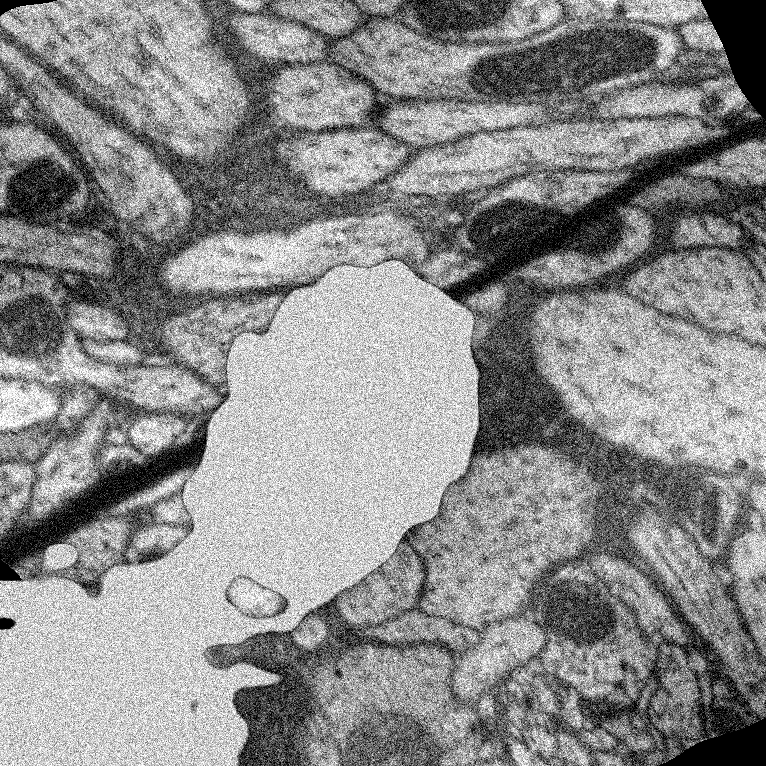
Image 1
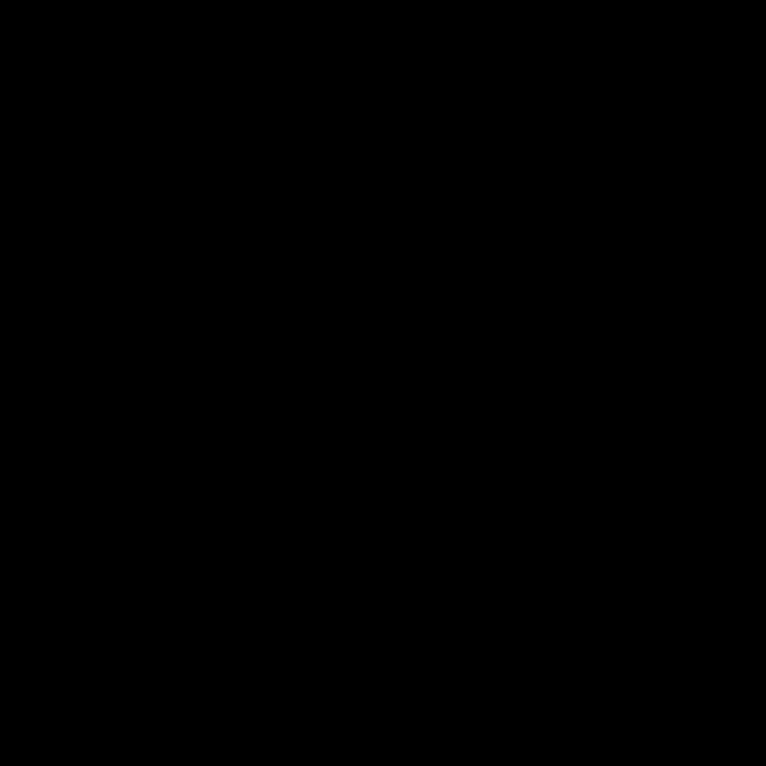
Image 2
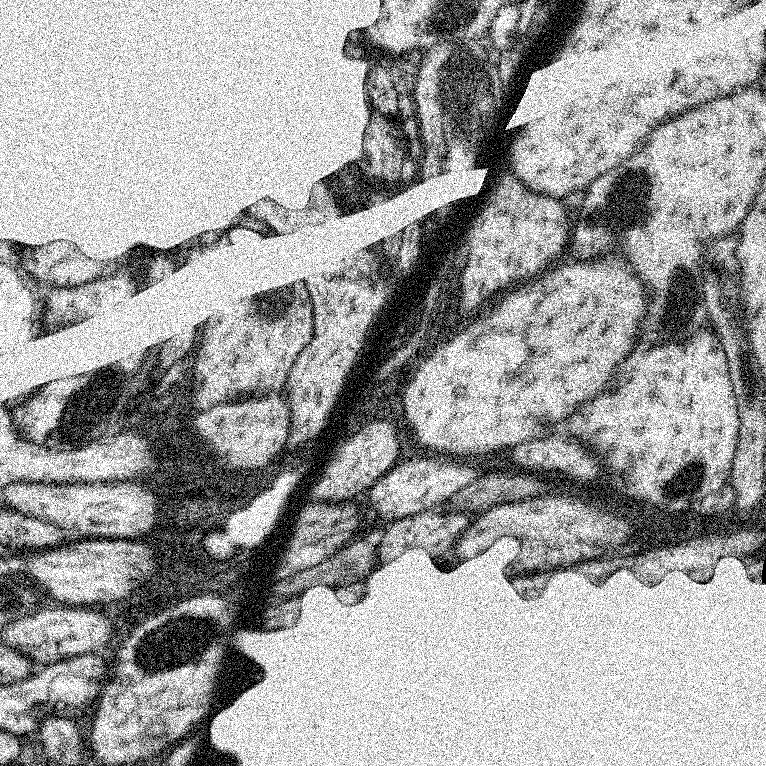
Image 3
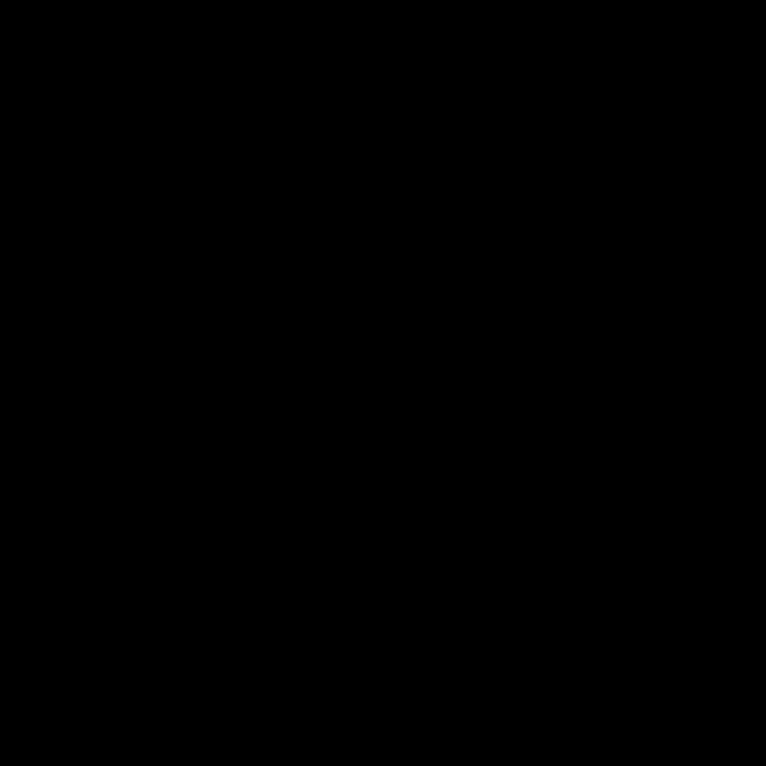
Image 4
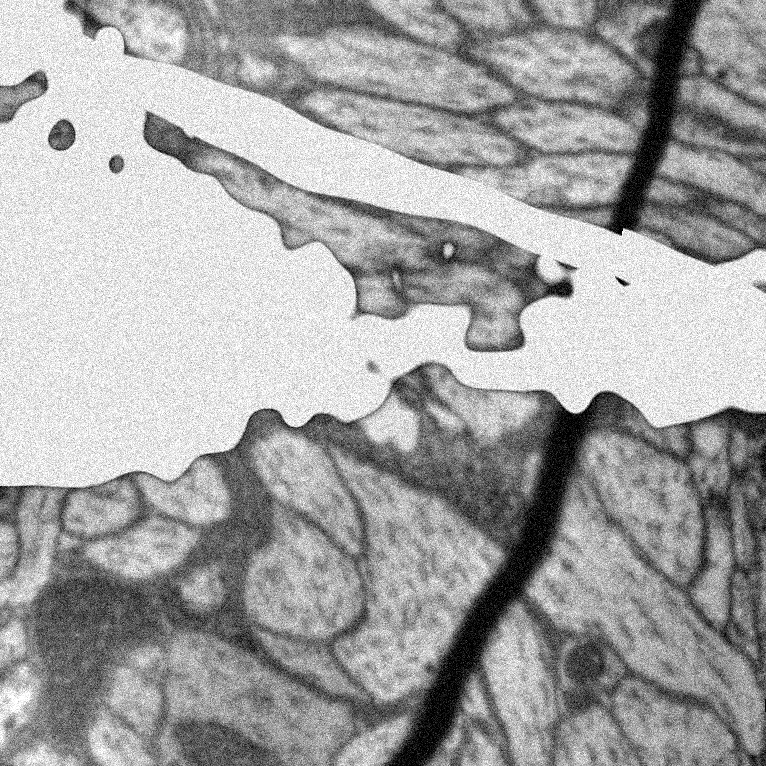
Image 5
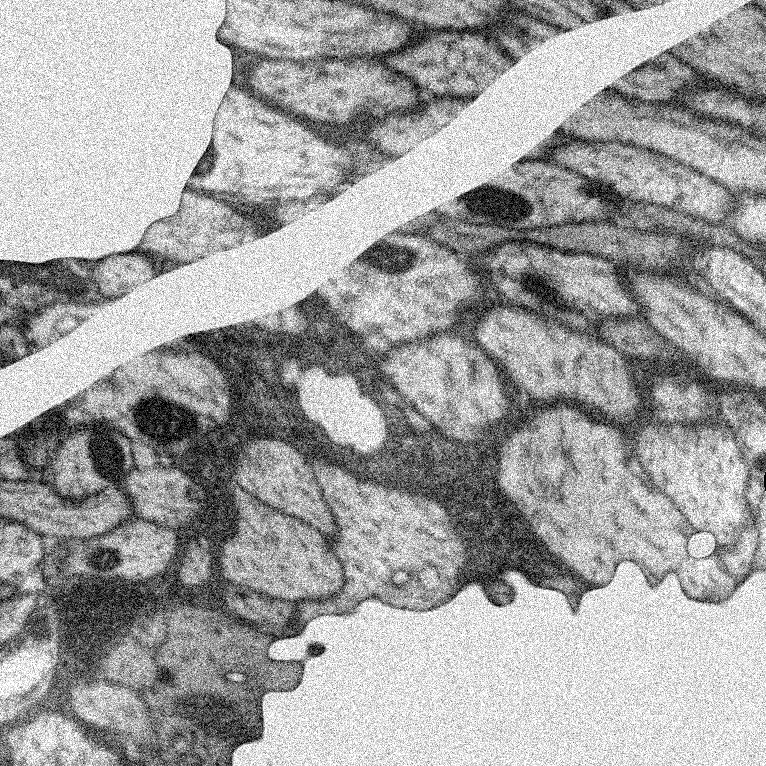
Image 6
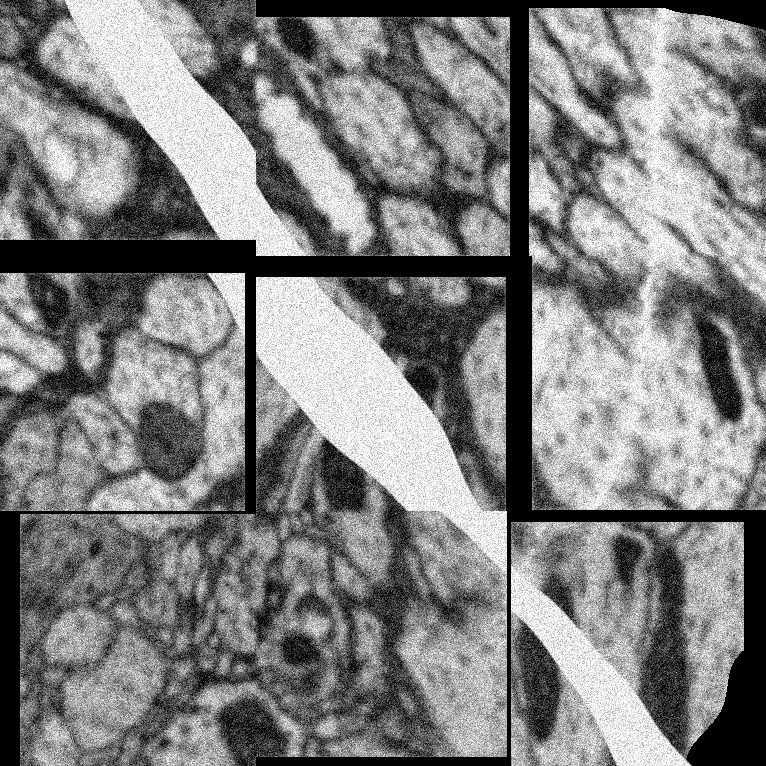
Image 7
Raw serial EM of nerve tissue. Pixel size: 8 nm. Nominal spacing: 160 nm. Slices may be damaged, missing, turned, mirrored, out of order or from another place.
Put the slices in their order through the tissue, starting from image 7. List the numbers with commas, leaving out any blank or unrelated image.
7, 3, 6, 5, 1

